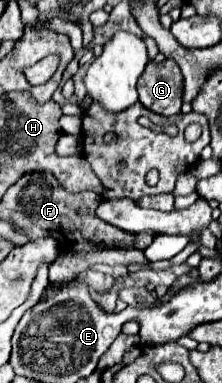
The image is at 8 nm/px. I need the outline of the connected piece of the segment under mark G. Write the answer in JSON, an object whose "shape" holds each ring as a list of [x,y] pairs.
{"shape":[[[172,59],[162,63],[150,61],[138,79],[140,103],[164,117],[180,113],[182,107],[182,73]]]}

